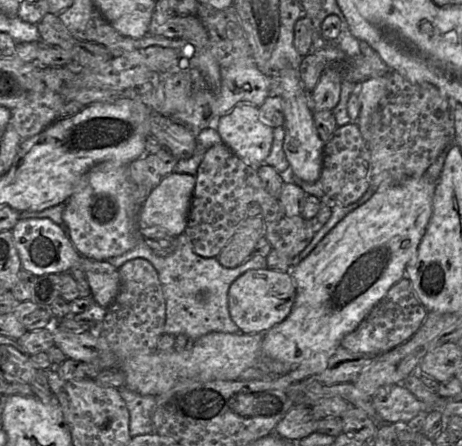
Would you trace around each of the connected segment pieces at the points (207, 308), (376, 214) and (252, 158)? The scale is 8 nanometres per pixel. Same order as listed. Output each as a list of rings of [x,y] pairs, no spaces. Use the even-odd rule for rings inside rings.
[[[185,232],[176,237],[176,248],[166,257],[156,255],[144,241],[139,241],[131,250],[106,261],[119,269],[133,259],[147,260],[158,273],[166,303],[164,333],[174,336],[185,334],[192,341],[210,332],[241,332],[229,312],[230,286],[247,271],[267,268],[266,258],[262,256],[251,256],[242,265],[233,269],[225,268],[216,257],[204,258],[197,255]]]
[[[425,175],[418,178],[408,178],[402,182],[392,184],[377,192],[366,203],[348,214],[336,227],[331,230],[312,250],[312,252],[290,270],[296,285],[296,299],[290,314],[279,324],[263,334],[262,353],[271,359],[286,364],[289,368],[298,366],[321,366],[325,368],[328,359],[340,346],[344,336],[354,331],[377,303],[386,295],[389,289],[400,281],[406,272],[406,267],[415,255],[418,245],[425,233],[432,214],[433,197],[436,183],[429,181]]]
[[[238,104],[214,124],[222,142],[245,164],[259,168],[268,157],[273,128],[261,118],[259,108]]]

